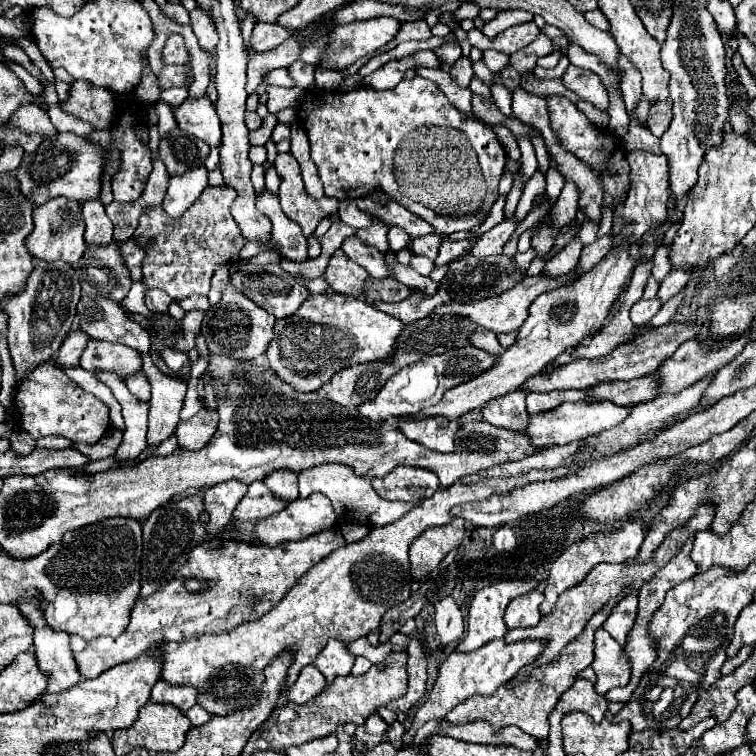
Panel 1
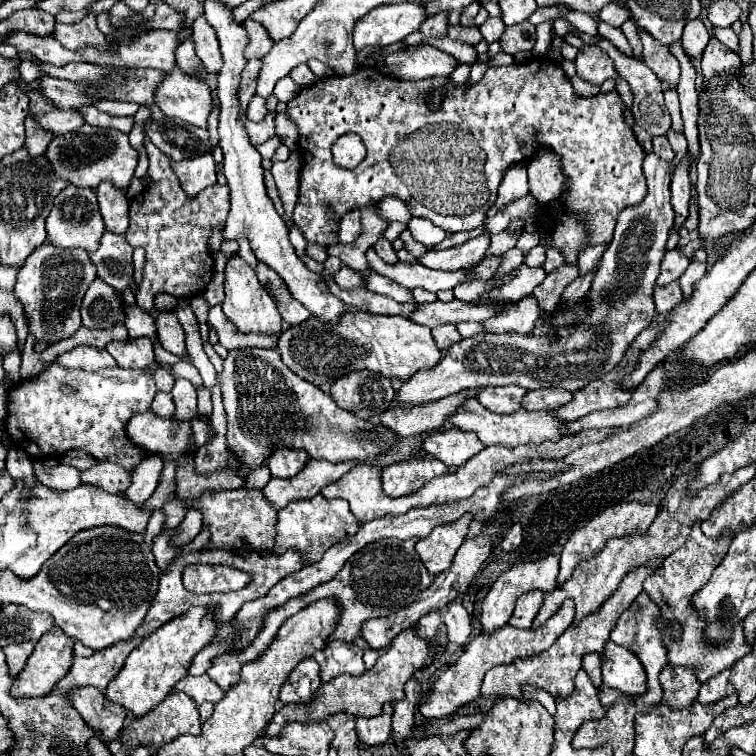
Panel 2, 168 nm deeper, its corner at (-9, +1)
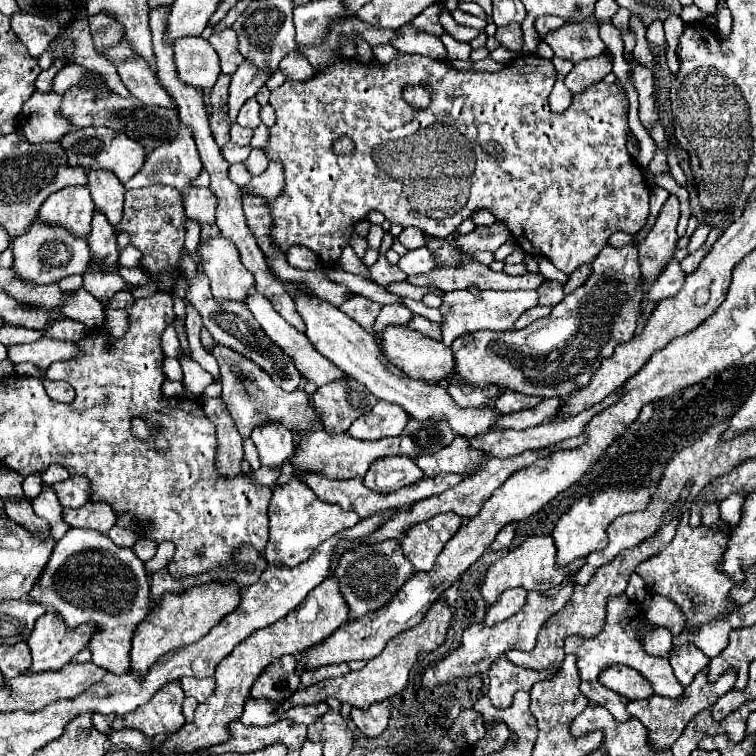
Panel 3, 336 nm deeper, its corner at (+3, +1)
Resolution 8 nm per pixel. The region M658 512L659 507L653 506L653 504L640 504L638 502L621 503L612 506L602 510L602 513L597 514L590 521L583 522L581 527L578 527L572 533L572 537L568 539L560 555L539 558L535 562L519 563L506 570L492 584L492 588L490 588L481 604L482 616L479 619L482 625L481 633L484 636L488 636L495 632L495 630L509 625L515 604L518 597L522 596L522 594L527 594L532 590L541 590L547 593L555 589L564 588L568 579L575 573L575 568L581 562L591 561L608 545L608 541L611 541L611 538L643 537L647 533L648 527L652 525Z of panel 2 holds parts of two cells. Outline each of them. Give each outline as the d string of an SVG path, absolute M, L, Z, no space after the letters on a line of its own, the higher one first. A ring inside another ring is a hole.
M621 503L602 510L602 513L597 514L595 518L583 522L581 527L578 527L572 533L572 537L568 539L568 542L564 545L564 550L559 555L557 589L564 588L568 579L575 573L575 568L581 562L591 561L608 545L608 541L611 541L611 538L643 537L647 533L648 527L652 525L658 512L659 507L653 506L653 504Z
M551 555L545 558L539 558L535 562L519 563L512 566L509 570L502 573L498 580L492 584L492 588L486 594L481 604L480 622L482 625L481 633L488 636L509 625L515 604L519 596L527 594L532 590L541 590L544 593L557 589L557 577L559 573L559 555Z

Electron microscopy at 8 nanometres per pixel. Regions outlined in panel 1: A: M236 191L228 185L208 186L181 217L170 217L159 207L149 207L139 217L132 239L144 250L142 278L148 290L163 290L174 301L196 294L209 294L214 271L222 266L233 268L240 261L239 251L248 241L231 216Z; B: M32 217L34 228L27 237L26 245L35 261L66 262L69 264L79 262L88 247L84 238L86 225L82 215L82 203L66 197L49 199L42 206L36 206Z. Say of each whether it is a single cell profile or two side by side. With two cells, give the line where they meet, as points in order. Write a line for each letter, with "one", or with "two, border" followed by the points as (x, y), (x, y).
A: one
B: one

